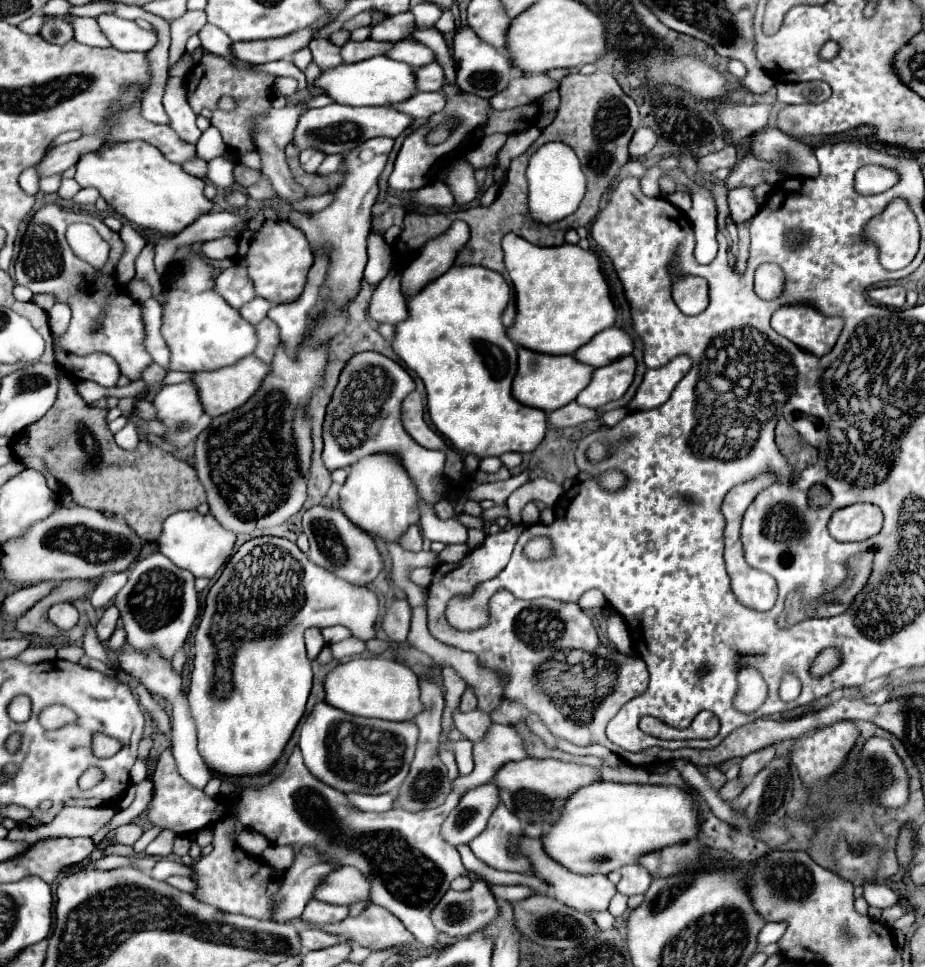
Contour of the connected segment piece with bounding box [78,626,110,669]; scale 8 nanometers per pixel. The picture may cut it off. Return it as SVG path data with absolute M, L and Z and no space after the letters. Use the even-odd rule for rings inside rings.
M90 626L90 628L86 630L86 634L84 634L84 644L82 644L82 648L84 648L86 659L80 659L81 662L79 661L78 663L81 666L99 669L99 663L108 664L108 662L110 662L108 656L106 656L106 652L104 652L104 646L102 646L100 640L96 638L96 632L94 632L92 626Z

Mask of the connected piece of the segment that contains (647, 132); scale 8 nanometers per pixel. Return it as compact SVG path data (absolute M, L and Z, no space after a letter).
M638 128L628 144L628 152L632 158L646 156L656 146L656 134L650 128Z

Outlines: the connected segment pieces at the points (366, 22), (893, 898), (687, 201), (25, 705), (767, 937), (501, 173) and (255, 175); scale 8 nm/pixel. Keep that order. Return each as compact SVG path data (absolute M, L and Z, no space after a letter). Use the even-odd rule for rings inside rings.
M368 10L368 12L360 12L360 14L356 14L352 20L344 22L342 30L350 32L350 30L356 30L356 28L362 28L362 26L370 26L370 22L372 22L372 12L370 12L370 10Z
M866 882L864 884L864 898L870 906L874 908L890 908L894 904L898 904L900 896L886 884L872 884L872 882Z
M674 192L674 194L668 195L667 199L684 212L688 212L692 206L692 196L688 192Z
M26 696L14 698L8 706L9 717L17 722L25 722L31 715L31 701Z
M766 924L760 934L758 934L758 944L760 946L766 946L766 944L772 944L772 942L778 942L780 936L784 934L784 924Z
M536 126L510 136L510 142L506 142L504 148L498 152L498 168L496 168L496 174L494 174L494 180L496 182L502 182L504 180L506 168L508 168L510 160L516 158L516 156L520 156L520 154L524 154L530 148L530 144L536 142L538 136L540 136L540 130Z
M242 164L234 166L234 180L240 188L250 188L250 186L258 184L260 178L262 178L260 170L254 170L254 168L248 168L248 166L242 166Z

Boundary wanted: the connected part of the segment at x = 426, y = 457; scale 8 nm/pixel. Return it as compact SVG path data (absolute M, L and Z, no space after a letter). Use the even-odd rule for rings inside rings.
M378 352L354 354L346 362L346 366L344 366L340 378L338 378L336 390L332 394L332 400L330 400L328 408L326 408L322 460L324 460L324 466L328 470L338 470L338 468L352 466L354 462L358 462L360 458L370 456L370 454L396 456L400 460L400 464L404 466L404 470L408 472L412 484L416 486L420 500L424 500L422 502L422 510L420 510L422 534L432 542L436 540L436 542L444 542L444 544L464 544L466 538L468 538L466 536L466 526L462 526L456 520L442 520L442 518L436 516L436 510L434 510L436 502L440 502L440 500L444 500L448 496L448 478L444 474L444 454L438 452L438 450L428 450L428 448L416 444L416 440L412 440L412 436L408 436L408 432L402 426L402 402L414 388L416 388L414 378L406 372L406 368L400 366L398 362L386 358L384 354L378 354Z

